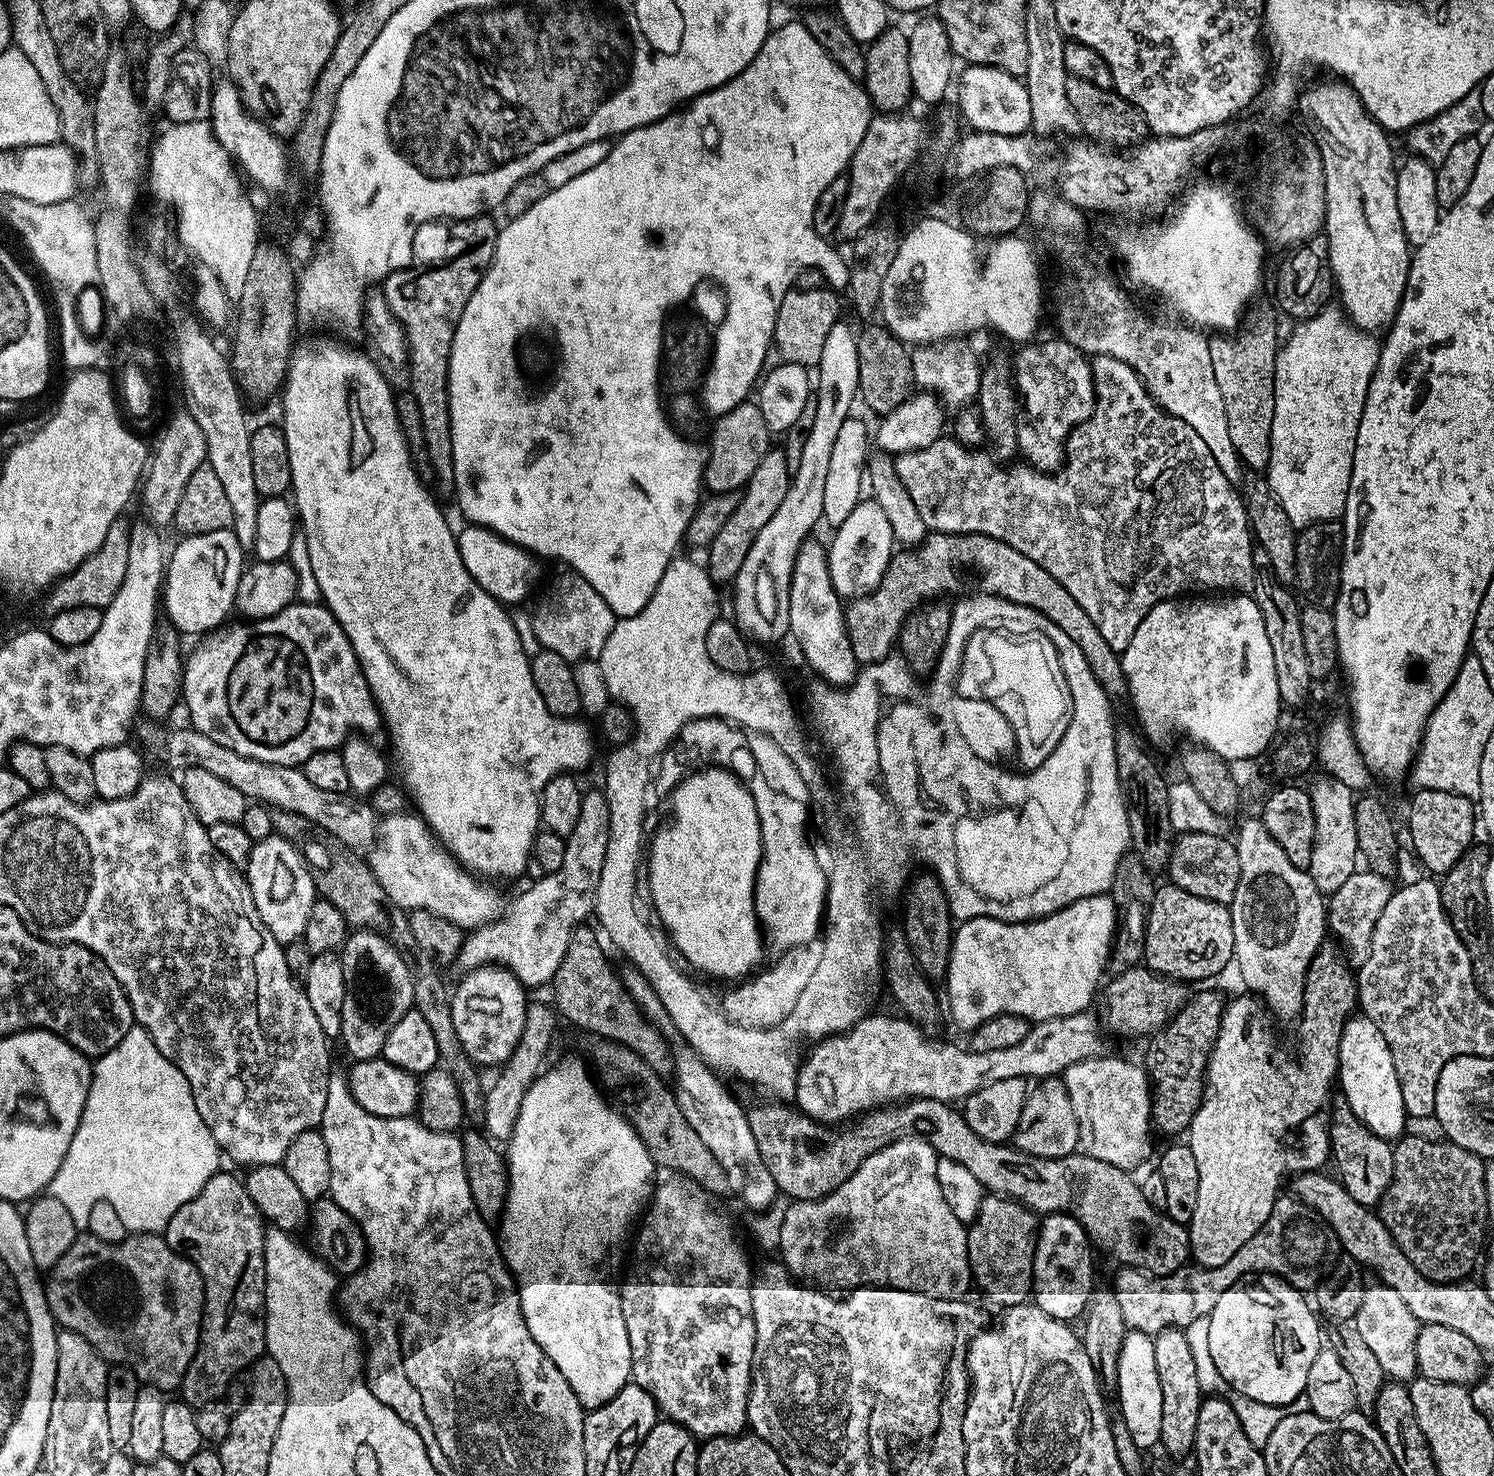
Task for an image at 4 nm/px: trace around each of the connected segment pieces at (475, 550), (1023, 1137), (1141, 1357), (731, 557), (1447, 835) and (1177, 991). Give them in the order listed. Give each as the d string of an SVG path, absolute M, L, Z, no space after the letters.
M476 524L464 526L464 529L459 529L456 545L458 554L462 554L462 566L470 570L470 578L474 578L474 582L478 582L486 594L505 606L523 605L520 603L531 594L532 587L540 580L541 561L525 548L519 548L488 528L479 528Z
M1043 1077L1029 1089L1024 1100L1022 1115L1012 1137L1013 1147L1032 1157L1060 1158L1073 1155L1079 1147L1079 1141L1077 1119L1074 1118L1074 1108L1063 1079Z
M1128 1330L1118 1354L1114 1395L1120 1399L1118 1411L1126 1418L1134 1444L1141 1450L1156 1448L1162 1430L1162 1386L1158 1386L1158 1370L1154 1370L1154 1346L1149 1333Z
M769 447L768 453L764 455L762 462L758 462L754 474L750 474L747 484L739 493L740 501L734 514L726 518L722 530L718 530L718 538L714 538L714 542L706 549L706 555L708 555L706 567L713 584L728 586L733 583L738 570L742 567L742 562L745 561L746 554L750 551L751 544L758 538L758 532L777 513L782 498L786 496L789 479L790 474L786 470L786 454L783 447Z
M1422 788L1413 791L1412 801L1408 804L1408 819L1406 825L1410 830L1411 837L1414 842L1415 859L1420 859L1426 867L1432 872L1443 874L1449 872L1454 866L1454 862L1458 862L1458 858L1462 858L1462 854L1466 854L1468 848L1473 847L1476 836L1476 828L1478 832L1478 808L1469 797L1462 794L1450 794L1450 790L1430 790Z
M1147 966L1131 968L1113 975L1111 979L1109 984L1107 981L1103 985L1102 995L1099 997L1101 1000L1098 1020L1107 1031L1109 1028L1116 1036L1151 1037L1153 1032L1165 1028L1176 1017L1181 1006L1190 999L1190 992L1184 989L1187 987L1181 981L1158 976Z

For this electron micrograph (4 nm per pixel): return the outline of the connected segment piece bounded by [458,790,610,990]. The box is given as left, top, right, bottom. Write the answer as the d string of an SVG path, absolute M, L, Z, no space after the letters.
M590 790L584 792L582 798L582 814L578 814L578 826L566 837L564 845L566 854L562 866L558 870L547 873L540 880L531 881L530 886L516 901L507 905L506 911L493 924L471 929L465 935L464 944L460 948L458 964L464 970L484 965L500 965L508 969L521 981L528 990L551 985L552 979L558 974L558 966L562 966L562 958L566 954L566 946L576 928L585 923L587 916L593 915L596 906L596 887L598 878L602 878L602 862L606 862L606 842L610 812L603 791Z

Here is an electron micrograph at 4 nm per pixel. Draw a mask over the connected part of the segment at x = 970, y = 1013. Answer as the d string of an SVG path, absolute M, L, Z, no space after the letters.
M1108 894L1076 900L1038 920L1013 922L995 920L989 916L975 916L965 920L952 933L952 949L949 950L946 975L947 1015L948 1012L952 1015L952 1020L958 1027L971 1030L1009 1010L1018 1010L1029 1022L1085 1011L1092 995L1094 1000L1101 987L1100 975L1105 975L1115 931L1116 907Z

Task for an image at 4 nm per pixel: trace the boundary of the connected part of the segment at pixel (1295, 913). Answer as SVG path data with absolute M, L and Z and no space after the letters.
M1252 818L1241 826L1240 833L1234 836L1234 843L1240 863L1238 890L1234 890L1230 905L1234 922L1234 968L1240 971L1240 976L1248 987L1245 989L1259 997L1265 1009L1277 1021L1295 1021L1304 1011L1304 983L1308 969L1325 943L1326 896L1311 880L1307 870L1294 866L1294 862L1286 858L1282 846L1278 846L1278 842L1270 838L1266 826L1258 818Z

